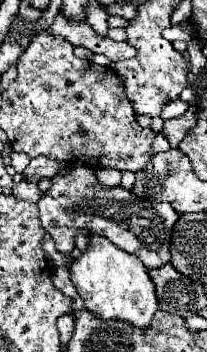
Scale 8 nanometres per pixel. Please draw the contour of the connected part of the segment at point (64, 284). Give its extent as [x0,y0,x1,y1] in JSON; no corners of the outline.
[52,266,78,299]

